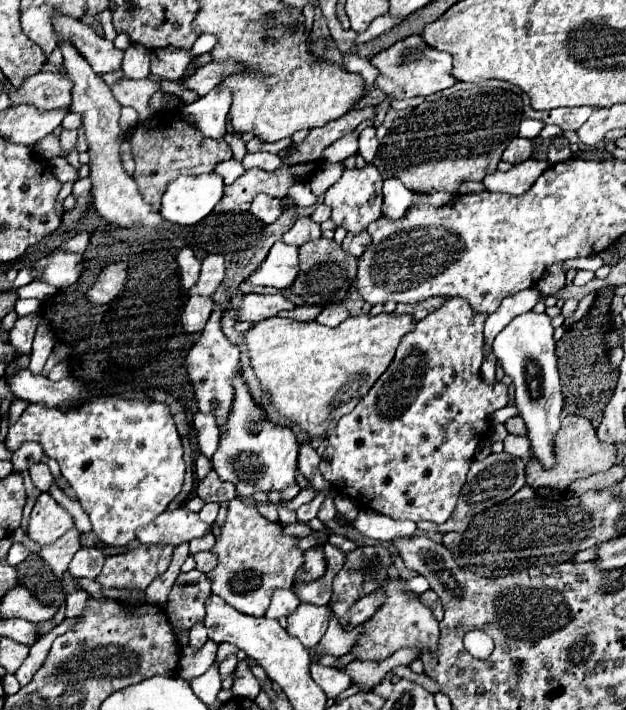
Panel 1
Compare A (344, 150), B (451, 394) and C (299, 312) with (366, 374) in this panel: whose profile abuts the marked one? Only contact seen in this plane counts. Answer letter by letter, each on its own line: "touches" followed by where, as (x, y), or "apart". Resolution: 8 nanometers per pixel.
A: apart
B: touches (374, 382)
C: touches (296, 321)

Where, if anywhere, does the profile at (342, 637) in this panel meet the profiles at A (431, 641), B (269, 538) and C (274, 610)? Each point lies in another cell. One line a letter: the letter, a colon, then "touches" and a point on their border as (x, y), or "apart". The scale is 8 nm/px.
A: touches (358, 638)
B: apart
C: apart

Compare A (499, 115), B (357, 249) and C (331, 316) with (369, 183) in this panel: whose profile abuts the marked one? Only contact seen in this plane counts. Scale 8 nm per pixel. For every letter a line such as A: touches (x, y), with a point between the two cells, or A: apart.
A: touches (378, 171)
B: touches (356, 234)
C: apart

